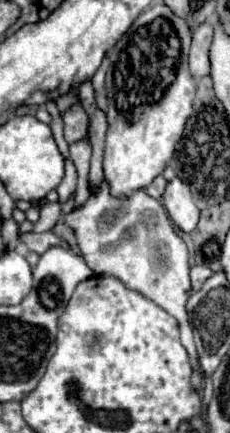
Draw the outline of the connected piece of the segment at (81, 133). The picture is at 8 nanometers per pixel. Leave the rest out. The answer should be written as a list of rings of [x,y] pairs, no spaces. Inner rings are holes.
[[[79,103],[71,105],[63,113],[63,121],[65,121],[65,141],[67,143],[75,143],[75,141],[85,137],[85,133],[87,133],[87,115],[85,115],[85,111]]]

